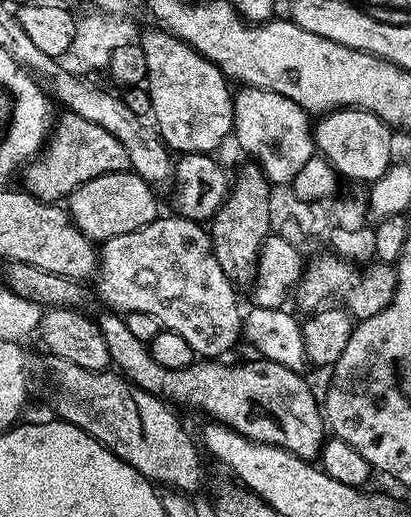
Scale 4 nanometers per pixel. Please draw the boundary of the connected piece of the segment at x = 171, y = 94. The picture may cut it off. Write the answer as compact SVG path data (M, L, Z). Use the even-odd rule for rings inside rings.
M157 24L151 25L151 27L151 30L143 29L141 31L140 44L144 48L144 64L146 65L146 81L144 83L144 89L146 93L150 95L149 113L151 115L154 114L152 122L157 129L158 137L170 147L171 151L177 152L179 155L210 154L211 152L214 152L214 149L216 149L225 138L229 139L231 137L234 129L234 96L231 83L228 81L226 75L222 73L222 70L217 64L210 62L200 54L197 54L197 52L195 52L195 50L184 40L180 40L174 34L169 34L169 32L162 29L162 27Z

